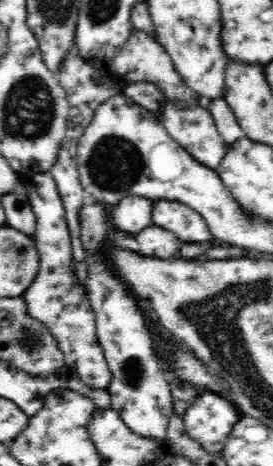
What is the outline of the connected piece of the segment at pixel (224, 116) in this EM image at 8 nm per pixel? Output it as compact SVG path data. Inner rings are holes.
M223 94L217 98L201 98L198 104L211 113L215 126L226 143L230 145L237 139L244 137L243 129L239 126L236 116Z

